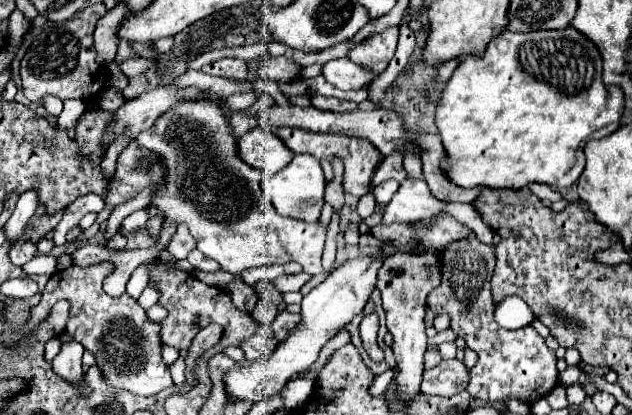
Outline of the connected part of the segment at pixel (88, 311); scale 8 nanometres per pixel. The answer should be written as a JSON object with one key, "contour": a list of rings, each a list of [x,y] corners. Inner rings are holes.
{"contour":[[[111,261],[89,267],[71,265],[63,271],[57,271],[43,289],[43,303],[49,303],[45,305],[49,309],[55,301],[67,299],[71,303],[67,333],[95,355],[95,365],[103,369],[107,383],[115,385],[115,389],[149,397],[173,385],[169,367],[161,357],[161,325],[149,321],[139,301],[131,299],[127,293],[121,297],[109,297],[105,293],[103,279],[111,273]]]}

